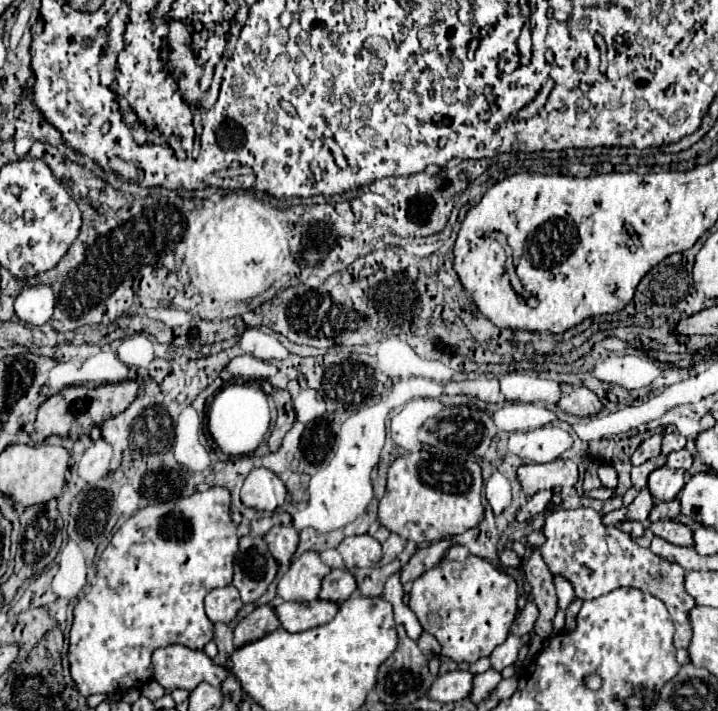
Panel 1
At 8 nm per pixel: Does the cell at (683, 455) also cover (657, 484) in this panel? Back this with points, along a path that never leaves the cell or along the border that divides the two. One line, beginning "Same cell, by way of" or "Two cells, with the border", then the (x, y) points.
Two cells, with the border (666, 465), (668, 466), (668, 468), (672, 468), (672, 470), (682, 469), (685, 470), (687, 473)

